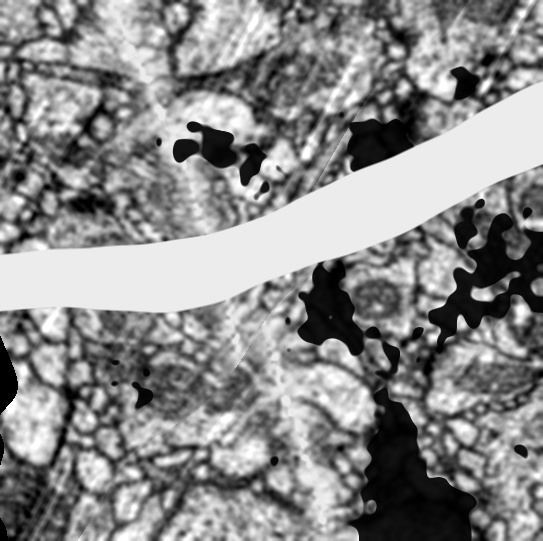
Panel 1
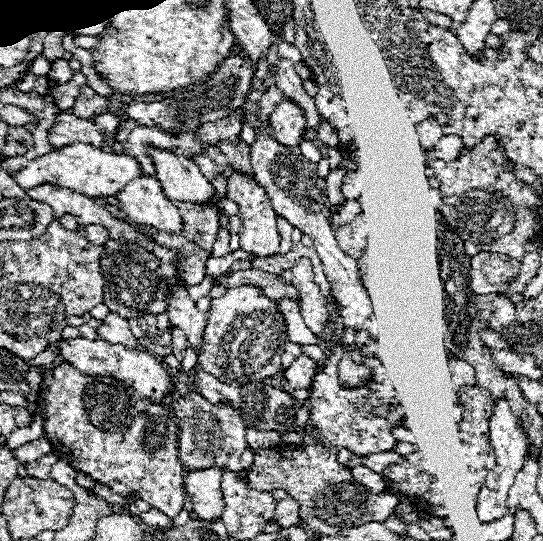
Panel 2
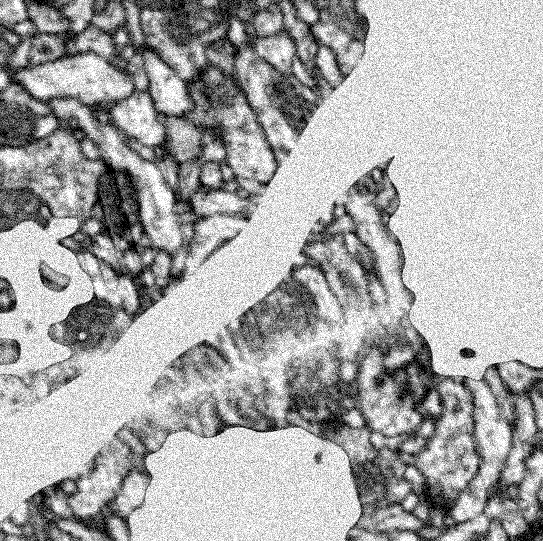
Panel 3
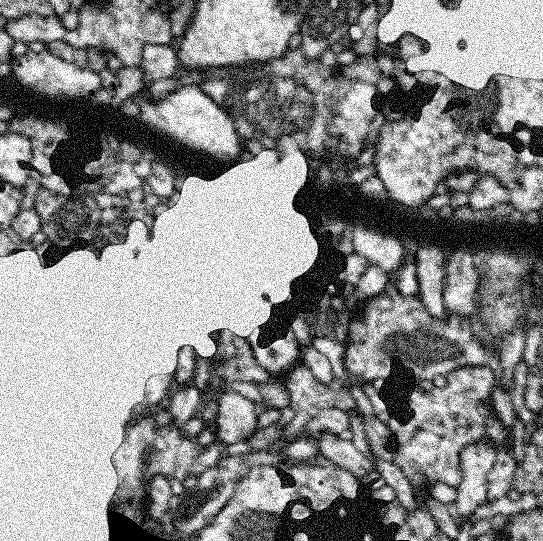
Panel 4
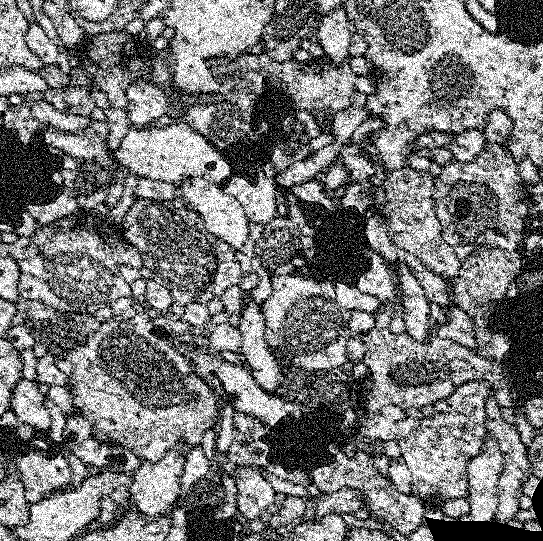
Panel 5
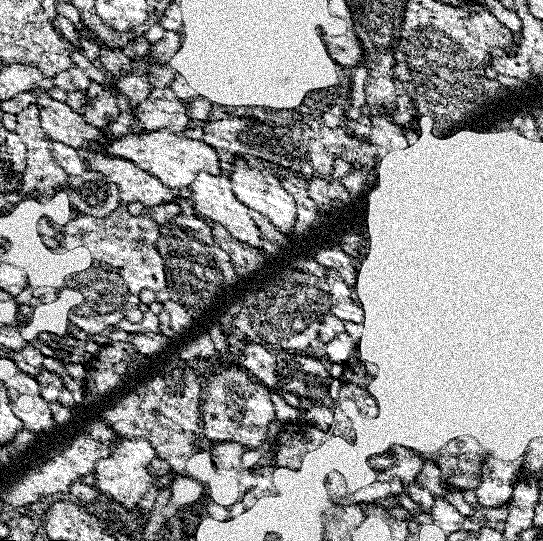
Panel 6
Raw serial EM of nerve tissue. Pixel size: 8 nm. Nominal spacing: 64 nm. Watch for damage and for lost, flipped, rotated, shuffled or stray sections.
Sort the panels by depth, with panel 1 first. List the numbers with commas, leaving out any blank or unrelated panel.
1, 4, 5, 6, 2, 3

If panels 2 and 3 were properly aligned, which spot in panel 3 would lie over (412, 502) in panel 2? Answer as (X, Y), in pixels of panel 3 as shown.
(421, 493)

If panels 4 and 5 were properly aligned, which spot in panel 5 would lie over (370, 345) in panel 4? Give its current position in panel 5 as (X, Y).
(382, 411)

